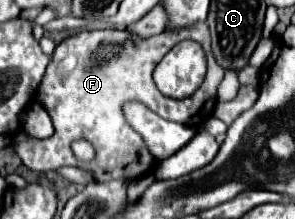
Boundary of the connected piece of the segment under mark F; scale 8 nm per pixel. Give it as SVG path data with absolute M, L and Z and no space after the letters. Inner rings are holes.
M195 22L187 28L167 30L159 36L149 38L141 38L129 30L117 28L79 32L77 36L63 40L55 48L55 54L39 86L39 92L45 94L45 110L53 120L55 134L47 140L31 138L25 132L17 134L17 154L21 156L23 164L33 172L49 172L57 170L59 166L77 166L91 172L97 182L111 182L119 178L137 180L154 167L155 158L147 150L143 138L131 126L127 126L123 104L135 100L145 104L149 110L165 120L173 120L190 127L201 126L213 116L217 88L223 80L223 74L225 70L217 66L211 54L207 22ZM187 38L203 46L207 56L207 76L203 86L197 88L195 94L185 100L173 100L157 90L153 82L153 70L161 62L163 54L167 54L177 42ZM77 138L85 138L93 146L97 146L97 158L93 162L83 164L73 156L71 142Z

